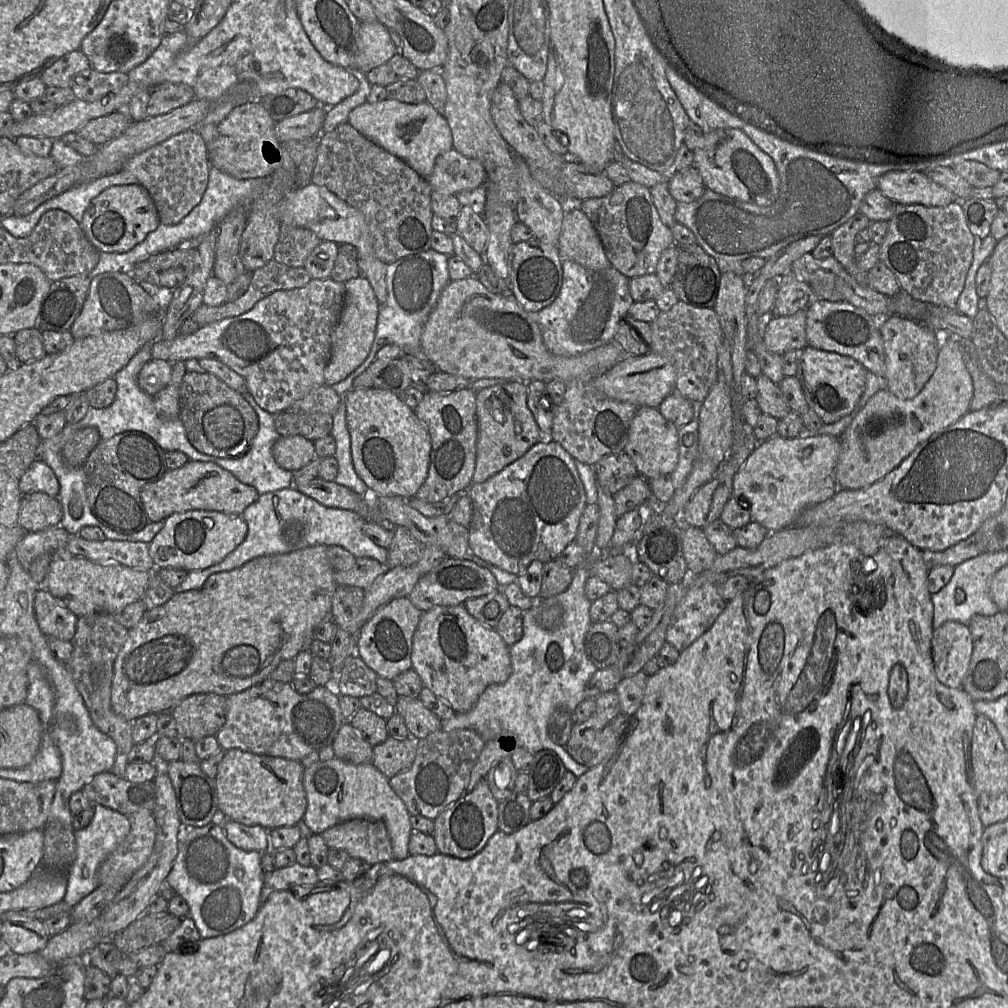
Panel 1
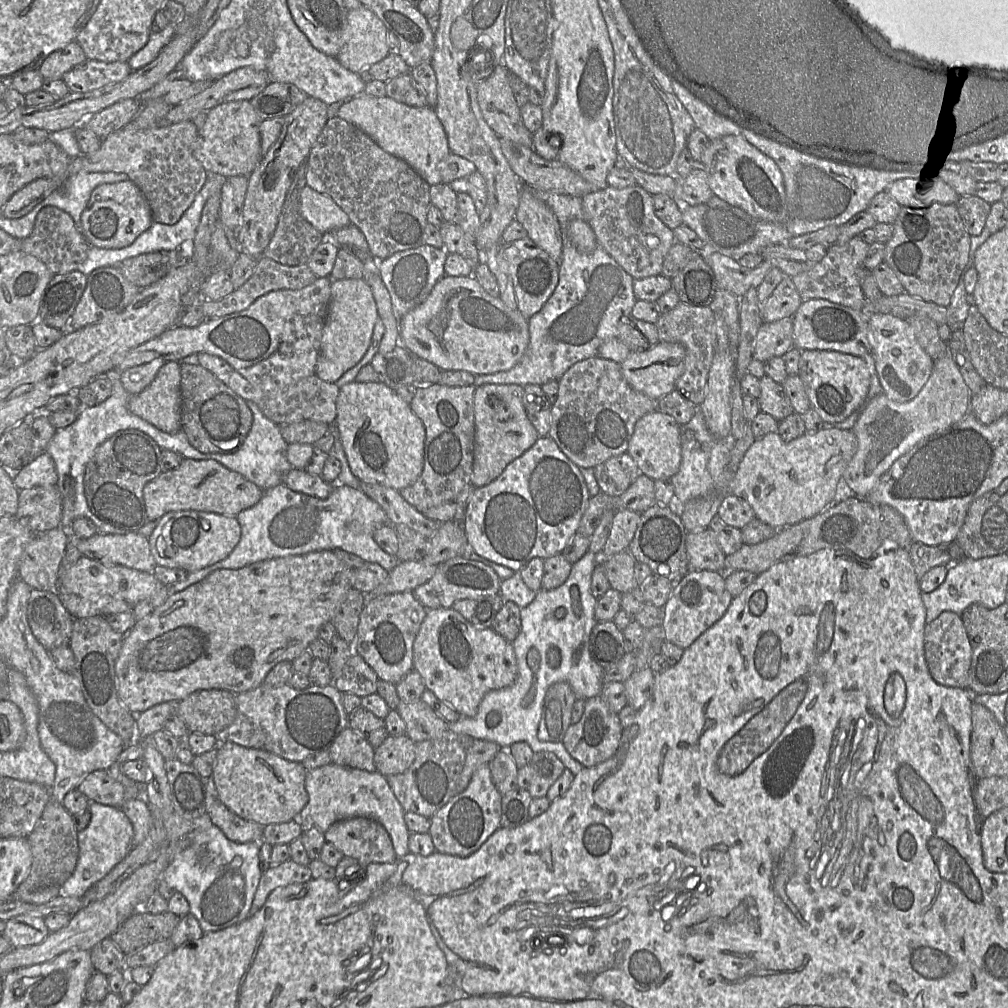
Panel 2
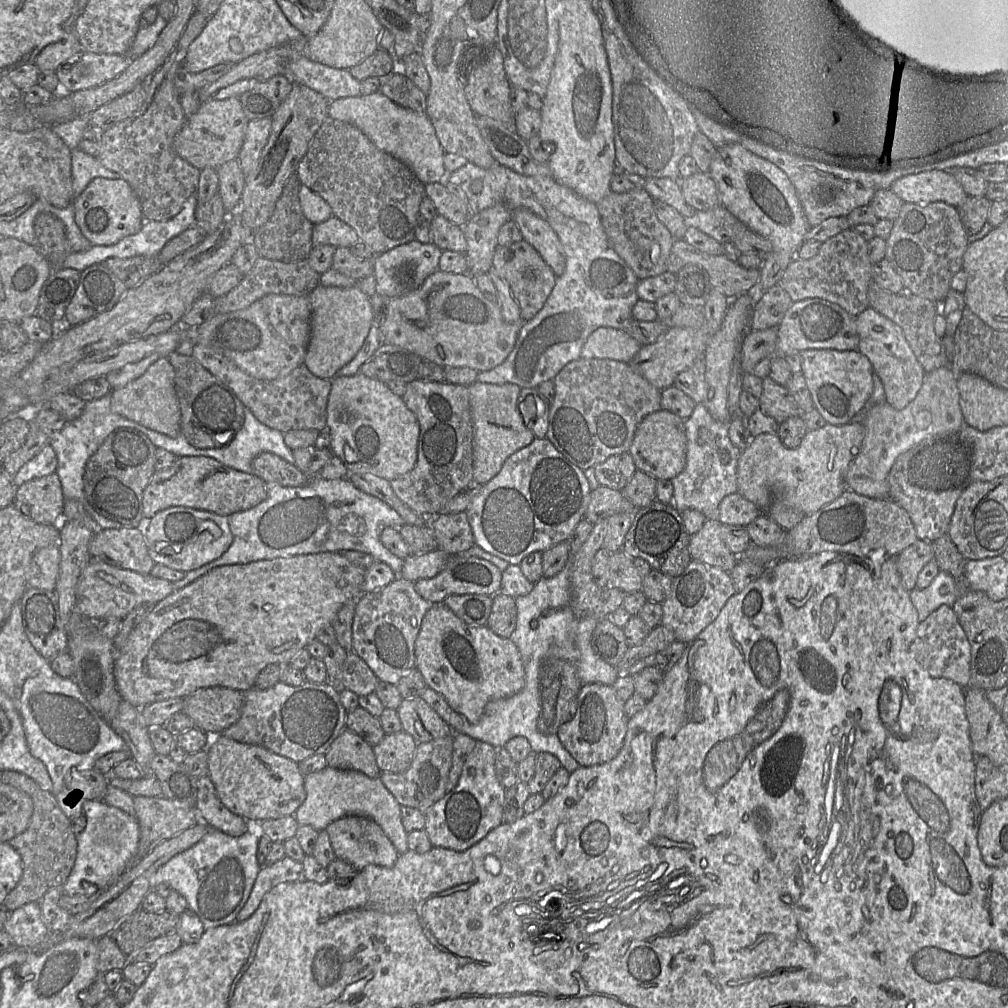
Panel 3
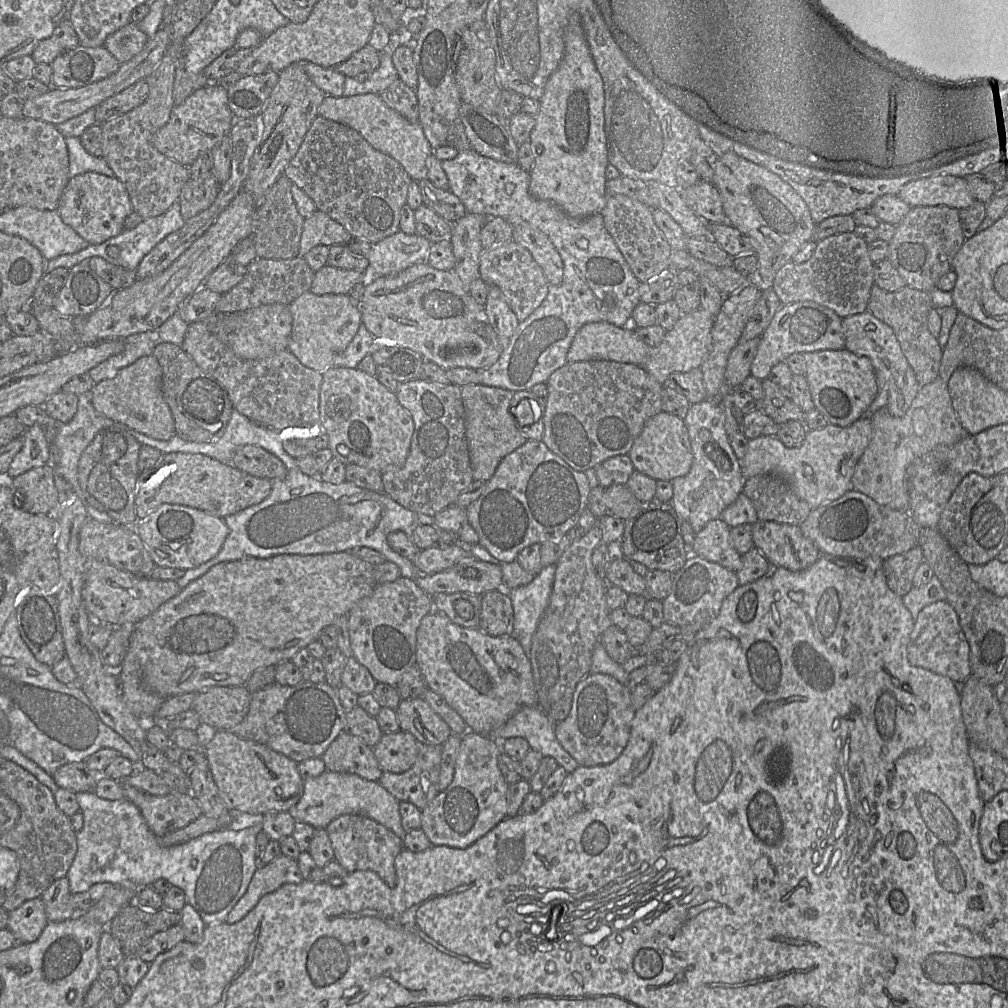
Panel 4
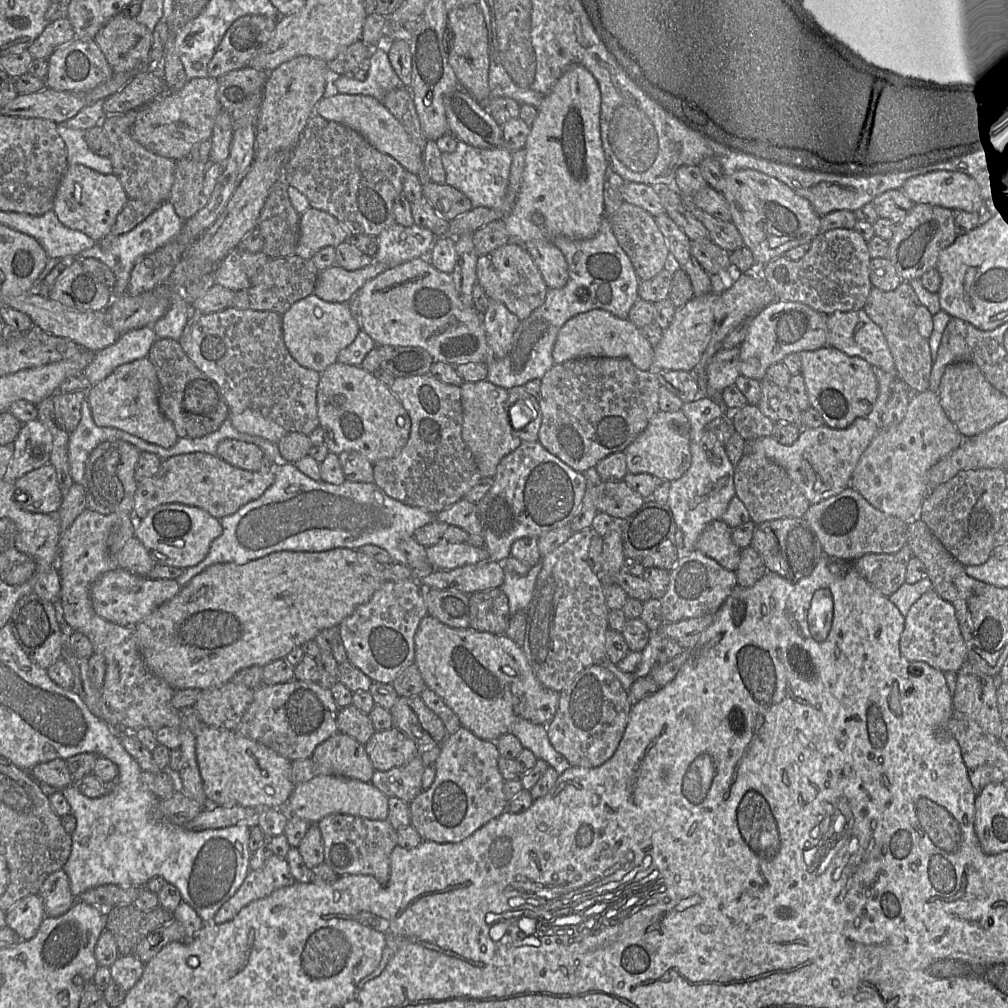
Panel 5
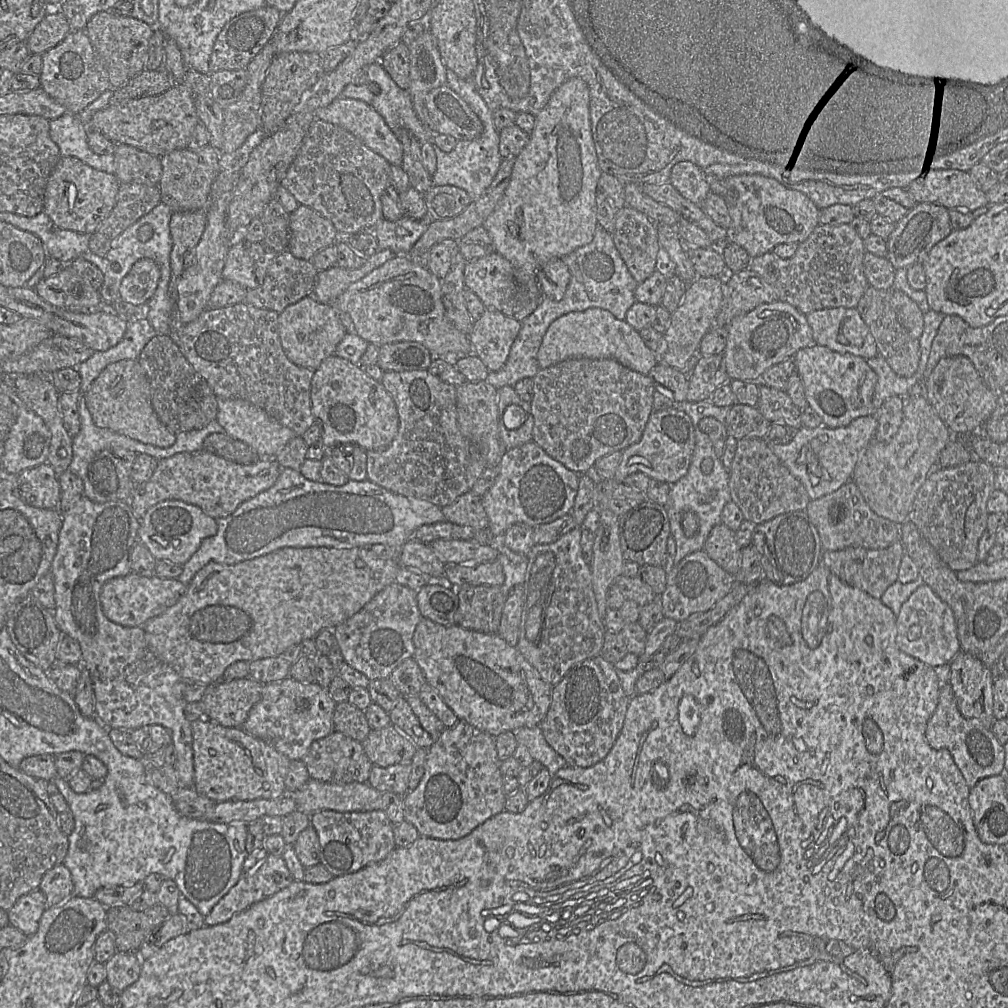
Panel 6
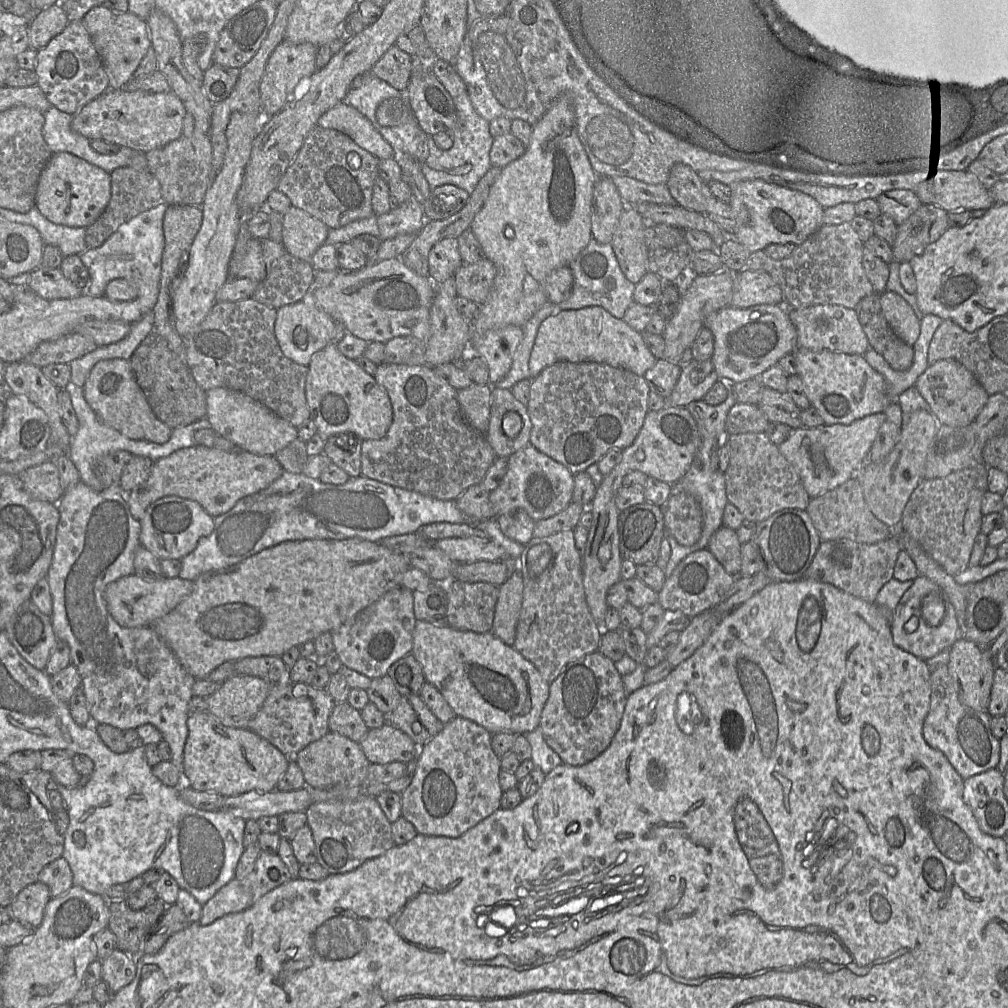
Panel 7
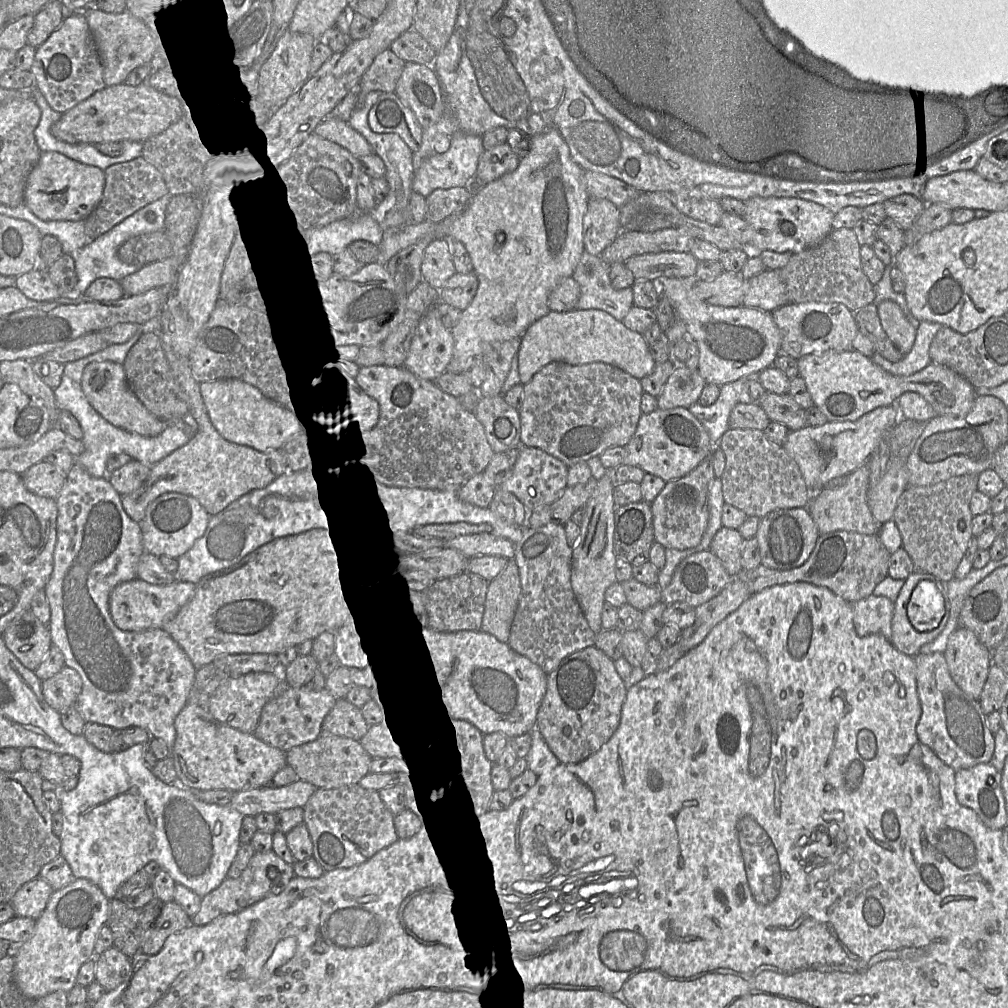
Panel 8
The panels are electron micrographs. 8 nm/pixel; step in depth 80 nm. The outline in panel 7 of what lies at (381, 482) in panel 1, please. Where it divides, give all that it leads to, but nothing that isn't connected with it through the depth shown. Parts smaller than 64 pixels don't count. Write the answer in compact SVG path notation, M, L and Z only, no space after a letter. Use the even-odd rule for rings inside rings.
M334 342L312 356L308 365L305 395L310 420L324 442L340 433L352 433L362 441L379 440L391 426L393 410L385 389L355 361L341 354Z

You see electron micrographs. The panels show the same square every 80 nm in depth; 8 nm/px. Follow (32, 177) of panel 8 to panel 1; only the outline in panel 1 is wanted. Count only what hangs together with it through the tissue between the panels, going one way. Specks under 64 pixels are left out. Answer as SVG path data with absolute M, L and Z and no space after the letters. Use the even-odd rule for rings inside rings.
M140 184L112 186L95 197L84 212L81 226L99 252L127 252L161 224L157 207L148 190Z

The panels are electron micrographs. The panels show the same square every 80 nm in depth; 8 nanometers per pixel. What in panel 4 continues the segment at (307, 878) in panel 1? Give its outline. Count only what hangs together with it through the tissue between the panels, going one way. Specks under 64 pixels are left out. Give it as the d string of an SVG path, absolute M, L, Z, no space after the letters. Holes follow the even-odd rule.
M281 854L266 865L259 865L255 871L247 891L229 912L225 922L234 924L243 919L259 902L259 900L285 884L303 881L302 874L293 858Z

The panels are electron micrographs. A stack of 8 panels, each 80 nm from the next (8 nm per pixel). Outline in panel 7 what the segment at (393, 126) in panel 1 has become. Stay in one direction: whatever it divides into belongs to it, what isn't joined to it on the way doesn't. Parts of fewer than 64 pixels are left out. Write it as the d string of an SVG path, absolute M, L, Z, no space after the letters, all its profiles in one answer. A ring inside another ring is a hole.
M340 102L318 119L318 126L349 136L359 147L381 159L393 159L393 147L374 128L370 120L353 106Z

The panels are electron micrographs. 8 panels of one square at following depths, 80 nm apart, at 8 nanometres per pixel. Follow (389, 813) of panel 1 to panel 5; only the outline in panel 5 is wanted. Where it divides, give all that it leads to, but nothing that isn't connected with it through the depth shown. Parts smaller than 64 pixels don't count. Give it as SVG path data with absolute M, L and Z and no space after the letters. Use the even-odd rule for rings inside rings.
M316 775L311 780L298 784L290 796L284 810L288 816L295 816L317 824L331 814L360 816L371 820L387 820L389 813L388 797L371 782L334 775Z

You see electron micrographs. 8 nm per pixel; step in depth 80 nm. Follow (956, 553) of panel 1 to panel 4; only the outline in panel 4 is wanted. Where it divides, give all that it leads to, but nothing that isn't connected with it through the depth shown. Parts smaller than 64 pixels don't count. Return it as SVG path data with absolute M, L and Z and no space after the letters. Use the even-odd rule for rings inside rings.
M919 545L885 559L883 568L889 588L901 597L906 595L914 587L914 575L923 561L924 555Z

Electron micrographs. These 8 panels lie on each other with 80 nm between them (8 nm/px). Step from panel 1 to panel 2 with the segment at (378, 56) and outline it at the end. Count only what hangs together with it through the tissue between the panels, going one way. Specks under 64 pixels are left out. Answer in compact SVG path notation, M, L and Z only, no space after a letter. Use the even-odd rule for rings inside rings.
M363 5L348 11L347 22L349 40L336 59L346 69L359 74L390 53L387 45L388 29Z

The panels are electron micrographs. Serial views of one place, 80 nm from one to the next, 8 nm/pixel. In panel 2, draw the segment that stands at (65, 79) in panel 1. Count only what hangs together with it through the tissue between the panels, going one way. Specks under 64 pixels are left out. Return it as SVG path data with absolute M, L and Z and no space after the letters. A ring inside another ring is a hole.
M72 41L62 49L49 54L39 67L43 79L62 79L63 75L87 61L87 57L77 41Z

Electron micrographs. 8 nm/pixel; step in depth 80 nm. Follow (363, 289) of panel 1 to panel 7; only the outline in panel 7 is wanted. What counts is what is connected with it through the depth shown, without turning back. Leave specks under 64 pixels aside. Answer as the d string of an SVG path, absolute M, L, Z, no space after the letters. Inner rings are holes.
M301 300L277 309L274 334L286 358L297 364L308 366L316 352L330 343L336 343L336 323L311 301Z

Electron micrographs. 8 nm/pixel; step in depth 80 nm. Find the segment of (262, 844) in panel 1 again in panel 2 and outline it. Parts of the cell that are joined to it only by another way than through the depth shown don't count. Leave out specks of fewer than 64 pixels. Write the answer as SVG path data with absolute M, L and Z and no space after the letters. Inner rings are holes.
M212 778L208 780L207 814L212 824L221 829L229 840L237 843L264 841L263 826L239 817L217 798Z

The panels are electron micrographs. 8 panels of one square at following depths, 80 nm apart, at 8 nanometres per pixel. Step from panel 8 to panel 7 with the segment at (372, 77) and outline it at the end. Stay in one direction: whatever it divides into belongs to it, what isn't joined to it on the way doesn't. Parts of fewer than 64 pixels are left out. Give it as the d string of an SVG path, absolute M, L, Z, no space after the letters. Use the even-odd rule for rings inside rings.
M394 44L370 71L393 88L405 91L411 77L411 56Z

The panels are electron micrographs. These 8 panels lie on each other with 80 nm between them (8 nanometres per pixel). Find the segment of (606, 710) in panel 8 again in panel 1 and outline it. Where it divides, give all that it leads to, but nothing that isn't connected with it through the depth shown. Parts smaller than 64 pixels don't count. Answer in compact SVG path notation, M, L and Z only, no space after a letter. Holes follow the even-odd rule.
M594 713L587 720L574 723L565 748L576 762L590 768L602 763L615 753L620 737L616 736L610 722L601 720Z

